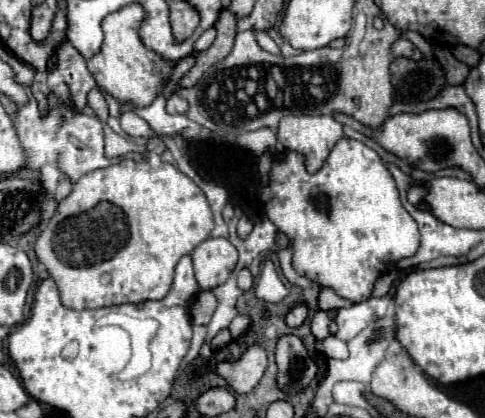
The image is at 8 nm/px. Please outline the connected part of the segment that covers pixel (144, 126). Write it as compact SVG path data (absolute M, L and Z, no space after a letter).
M134 111L122 113L120 115L120 125L122 125L124 133L130 135L130 137L146 137L148 139L148 137L156 135L156 133L152 133L152 127L144 119L140 119Z

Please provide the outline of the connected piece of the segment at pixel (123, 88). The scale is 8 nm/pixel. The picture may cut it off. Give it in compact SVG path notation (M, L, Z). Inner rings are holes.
M126 5L124 9L118 9L116 13L110 13L102 21L104 31L104 43L100 53L96 53L92 59L86 61L88 71L96 79L98 87L110 93L118 103L132 103L134 107L144 107L154 101L156 95L162 93L166 87L176 61L168 61L160 57L156 51L148 49L140 39L140 25L144 21L146 13L142 5Z

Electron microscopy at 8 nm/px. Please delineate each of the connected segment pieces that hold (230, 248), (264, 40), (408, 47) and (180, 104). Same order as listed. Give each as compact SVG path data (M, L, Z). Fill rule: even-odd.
M210 237L192 251L192 261L198 285L202 289L214 289L216 285L222 285L234 271L238 251L228 239Z
M256 31L256 39L260 41L260 47L262 47L262 49L266 49L268 53L280 55L280 47L272 41L272 37L270 37L268 33L264 33L264 31Z
M398 37L392 43L392 53L394 53L394 57L408 57L408 59L414 59L414 61L422 59L422 53L404 37Z
M174 93L174 95L170 95L170 97L168 97L166 111L168 111L168 113L172 113L172 115L174 115L174 113L186 113L186 111L188 111L188 103L186 103L180 95L176 95L176 93Z

